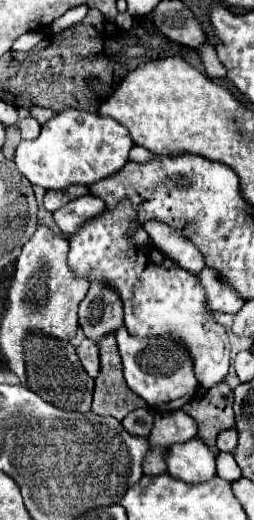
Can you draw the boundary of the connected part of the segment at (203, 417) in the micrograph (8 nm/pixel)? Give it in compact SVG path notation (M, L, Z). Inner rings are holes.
M226 381L214 385L212 389L208 389L208 393L200 399L200 401L192 401L190 407L186 407L186 411L196 419L198 423L198 437L214 451L218 453L218 449L214 447L216 435L228 427L234 427L234 411L232 411L232 389Z

